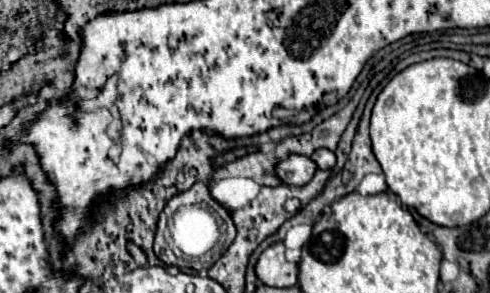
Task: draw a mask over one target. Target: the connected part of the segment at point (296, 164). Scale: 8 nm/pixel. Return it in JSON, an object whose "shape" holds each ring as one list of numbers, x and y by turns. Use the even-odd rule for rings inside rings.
{"shape":[[289,154,275,166,277,178,287,186,305,186,317,170,317,164,309,156]]}

